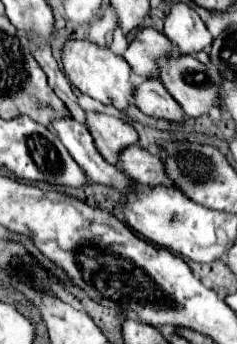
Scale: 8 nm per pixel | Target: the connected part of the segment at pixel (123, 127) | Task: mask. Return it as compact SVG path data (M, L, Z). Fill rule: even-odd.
M86 113L86 127L94 137L94 145L98 153L108 161L118 161L118 151L138 143L138 133L130 123L120 117L104 115L104 113Z

